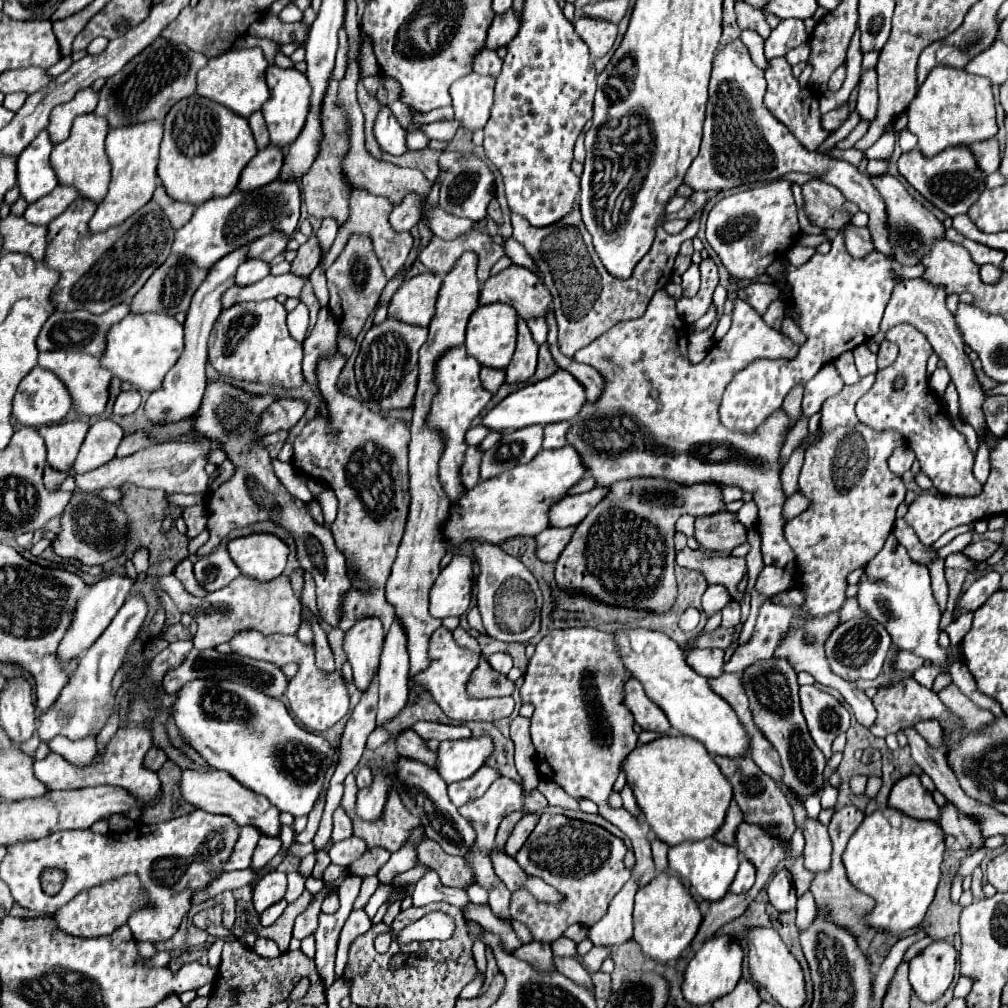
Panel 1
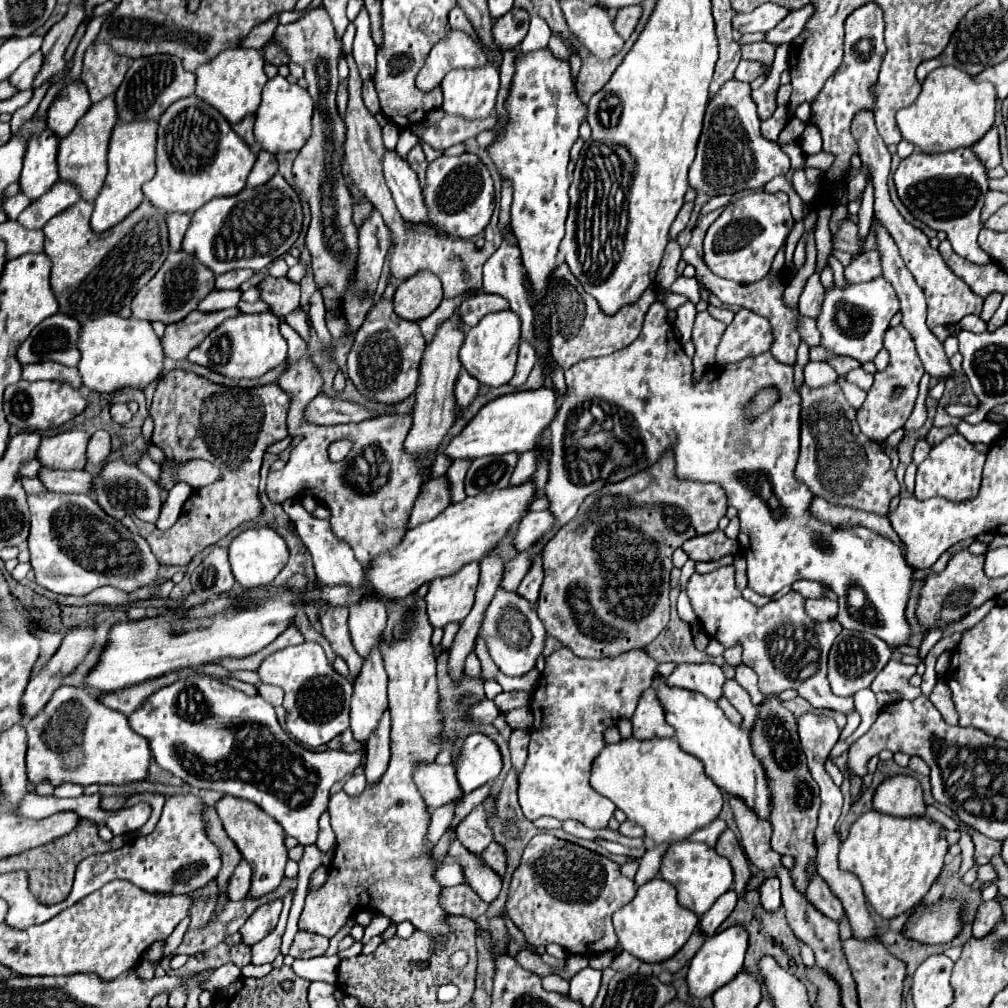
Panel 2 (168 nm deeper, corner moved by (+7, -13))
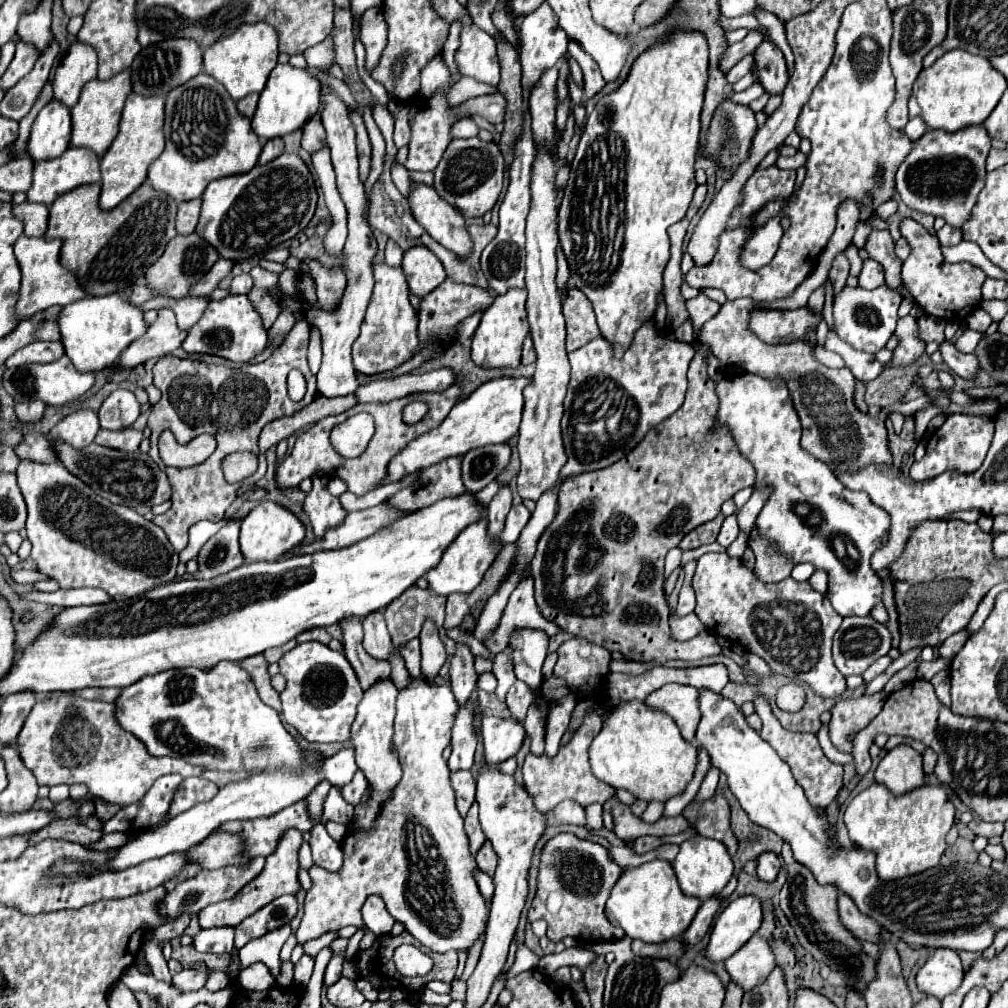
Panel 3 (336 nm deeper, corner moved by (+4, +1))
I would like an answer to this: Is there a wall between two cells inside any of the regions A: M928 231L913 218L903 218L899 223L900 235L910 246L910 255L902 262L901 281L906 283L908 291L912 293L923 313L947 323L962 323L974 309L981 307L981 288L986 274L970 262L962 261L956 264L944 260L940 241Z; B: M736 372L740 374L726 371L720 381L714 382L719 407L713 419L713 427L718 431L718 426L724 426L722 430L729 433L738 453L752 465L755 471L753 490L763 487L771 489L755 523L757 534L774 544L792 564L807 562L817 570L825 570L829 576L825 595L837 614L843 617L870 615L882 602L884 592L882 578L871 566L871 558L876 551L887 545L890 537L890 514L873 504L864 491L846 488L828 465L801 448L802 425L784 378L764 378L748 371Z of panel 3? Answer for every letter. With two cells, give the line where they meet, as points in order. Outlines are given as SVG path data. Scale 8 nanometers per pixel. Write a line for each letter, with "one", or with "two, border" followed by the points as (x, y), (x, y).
A: one
B: one

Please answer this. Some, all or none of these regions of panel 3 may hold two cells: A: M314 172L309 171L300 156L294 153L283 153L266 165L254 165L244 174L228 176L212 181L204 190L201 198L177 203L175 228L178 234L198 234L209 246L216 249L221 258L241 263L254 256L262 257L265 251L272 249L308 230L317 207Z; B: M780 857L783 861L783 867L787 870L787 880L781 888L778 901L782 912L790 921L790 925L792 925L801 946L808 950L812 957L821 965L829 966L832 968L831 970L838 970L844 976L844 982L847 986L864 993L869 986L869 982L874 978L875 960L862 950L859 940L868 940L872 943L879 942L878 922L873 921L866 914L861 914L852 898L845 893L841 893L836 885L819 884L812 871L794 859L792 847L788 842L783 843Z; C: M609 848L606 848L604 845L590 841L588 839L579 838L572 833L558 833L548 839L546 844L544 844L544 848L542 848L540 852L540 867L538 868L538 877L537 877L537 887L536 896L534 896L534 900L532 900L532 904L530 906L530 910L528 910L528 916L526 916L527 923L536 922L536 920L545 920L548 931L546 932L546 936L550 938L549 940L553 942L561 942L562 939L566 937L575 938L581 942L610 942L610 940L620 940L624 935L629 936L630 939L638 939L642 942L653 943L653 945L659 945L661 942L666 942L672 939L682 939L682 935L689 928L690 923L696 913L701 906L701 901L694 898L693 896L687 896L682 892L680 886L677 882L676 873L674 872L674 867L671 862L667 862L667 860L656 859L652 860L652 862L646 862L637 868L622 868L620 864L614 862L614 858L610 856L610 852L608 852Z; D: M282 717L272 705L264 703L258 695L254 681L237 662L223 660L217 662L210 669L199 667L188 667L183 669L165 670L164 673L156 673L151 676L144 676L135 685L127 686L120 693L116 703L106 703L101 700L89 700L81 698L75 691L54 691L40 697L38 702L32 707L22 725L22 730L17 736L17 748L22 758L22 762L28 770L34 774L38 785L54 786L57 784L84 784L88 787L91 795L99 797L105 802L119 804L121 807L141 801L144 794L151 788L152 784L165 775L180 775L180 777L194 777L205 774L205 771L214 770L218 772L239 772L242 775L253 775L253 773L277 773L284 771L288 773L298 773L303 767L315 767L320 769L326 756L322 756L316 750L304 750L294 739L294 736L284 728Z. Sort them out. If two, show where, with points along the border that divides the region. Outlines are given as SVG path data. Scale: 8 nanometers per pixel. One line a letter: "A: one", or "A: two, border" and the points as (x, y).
A: two, border (201, 198), (197, 224), (194, 229), (195, 232)
B: two, border (840, 892), (836, 898), (836, 911), (839, 921), (859, 939)
C: two, border (625, 868), (619, 880), (611, 888), (604, 905), (604, 912), (607, 918), (625, 934)
D: two, border (115, 703), (118, 722), (137, 737), (149, 753), (179, 757), (205, 770)

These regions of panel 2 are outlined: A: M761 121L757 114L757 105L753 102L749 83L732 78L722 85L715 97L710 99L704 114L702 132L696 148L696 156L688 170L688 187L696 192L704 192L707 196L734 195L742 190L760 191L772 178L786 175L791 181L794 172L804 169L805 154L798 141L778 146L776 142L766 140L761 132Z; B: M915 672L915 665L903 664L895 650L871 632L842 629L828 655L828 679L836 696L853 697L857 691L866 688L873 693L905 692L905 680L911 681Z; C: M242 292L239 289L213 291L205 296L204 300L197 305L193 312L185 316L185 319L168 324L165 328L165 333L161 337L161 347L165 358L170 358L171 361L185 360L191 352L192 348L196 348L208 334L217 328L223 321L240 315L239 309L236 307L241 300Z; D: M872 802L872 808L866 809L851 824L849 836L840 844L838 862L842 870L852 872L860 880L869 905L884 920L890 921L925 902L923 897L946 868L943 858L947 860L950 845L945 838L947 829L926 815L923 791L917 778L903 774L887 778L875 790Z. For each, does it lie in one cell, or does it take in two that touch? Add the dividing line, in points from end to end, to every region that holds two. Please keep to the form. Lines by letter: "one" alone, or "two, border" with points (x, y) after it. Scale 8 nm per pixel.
A: two, border (780, 147), (789, 159), (789, 168), (786, 174)
B: two, border (895, 656), (876, 674), (872, 679), (870, 687)
C: two, border (235, 307), (207, 312), (195, 309)
D: two, border (871, 808), (893, 816), (925, 815)

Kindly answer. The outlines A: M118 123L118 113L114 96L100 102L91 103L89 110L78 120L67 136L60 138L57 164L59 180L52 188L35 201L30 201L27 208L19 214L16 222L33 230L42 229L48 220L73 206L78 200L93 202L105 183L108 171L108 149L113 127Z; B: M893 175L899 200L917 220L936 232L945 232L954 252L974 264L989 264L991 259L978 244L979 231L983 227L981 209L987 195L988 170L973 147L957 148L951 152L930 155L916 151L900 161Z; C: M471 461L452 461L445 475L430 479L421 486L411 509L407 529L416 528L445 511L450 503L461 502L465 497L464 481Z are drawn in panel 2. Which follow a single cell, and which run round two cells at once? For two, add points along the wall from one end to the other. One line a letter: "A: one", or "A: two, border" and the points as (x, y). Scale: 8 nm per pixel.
A: two, border (59, 179), (66, 179), (74, 183), (81, 198)
B: one
C: two, border (443, 475), (447, 478), (451, 501)

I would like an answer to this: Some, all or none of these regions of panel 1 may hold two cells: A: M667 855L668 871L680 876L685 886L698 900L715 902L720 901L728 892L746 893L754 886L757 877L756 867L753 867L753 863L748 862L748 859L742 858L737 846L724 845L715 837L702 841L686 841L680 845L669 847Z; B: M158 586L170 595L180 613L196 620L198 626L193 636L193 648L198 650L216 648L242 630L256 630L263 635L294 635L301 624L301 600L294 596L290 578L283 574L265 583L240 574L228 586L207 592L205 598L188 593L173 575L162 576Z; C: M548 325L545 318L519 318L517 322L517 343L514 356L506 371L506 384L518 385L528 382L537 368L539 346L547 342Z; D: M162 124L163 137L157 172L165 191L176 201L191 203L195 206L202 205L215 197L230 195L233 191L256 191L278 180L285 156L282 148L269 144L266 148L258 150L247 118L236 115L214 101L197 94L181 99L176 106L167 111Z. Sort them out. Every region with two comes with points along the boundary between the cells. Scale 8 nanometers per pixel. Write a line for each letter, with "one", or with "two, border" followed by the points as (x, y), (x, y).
A: two, border (742, 858), (729, 886), (730, 891)
B: one
C: two, border (527, 320), (528, 330), (533, 341), (538, 346)
D: two, border (259, 150), (241, 170), (235, 190)

